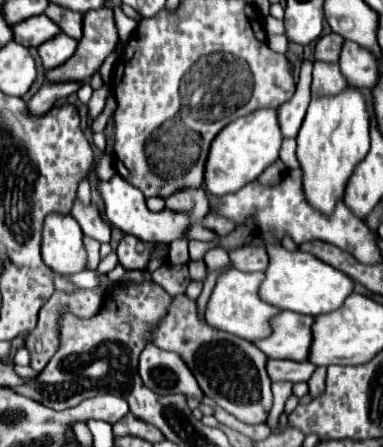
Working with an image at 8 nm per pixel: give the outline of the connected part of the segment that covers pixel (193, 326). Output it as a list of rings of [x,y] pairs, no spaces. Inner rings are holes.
[[[186,294],[172,296],[168,314],[158,322],[158,328],[152,330],[150,344],[168,352],[176,352],[186,362],[186,366],[194,370],[202,392],[212,398],[222,410],[246,424],[266,422],[272,406],[270,378],[266,372],[268,358],[260,352],[260,348],[254,348],[252,342],[236,338],[232,334],[222,334],[220,330],[208,326],[200,318],[196,302]]]

